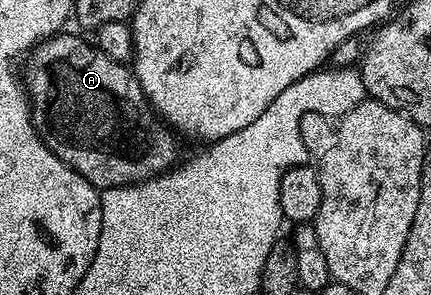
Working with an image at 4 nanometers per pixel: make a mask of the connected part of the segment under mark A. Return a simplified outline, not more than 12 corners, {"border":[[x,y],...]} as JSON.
{"border":[[62,31],[28,54],[39,139],[98,191],[178,138],[128,64]]}

